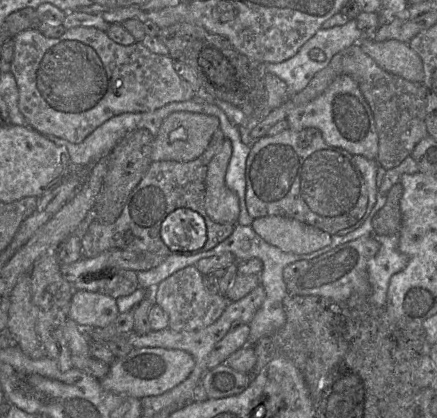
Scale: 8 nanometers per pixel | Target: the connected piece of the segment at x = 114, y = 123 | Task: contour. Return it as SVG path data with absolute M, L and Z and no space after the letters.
M125 112L105 121L92 131L82 142L71 143L54 135L45 135L58 146L64 146L72 166L90 168L95 162L107 157L114 146L137 128L142 112Z

